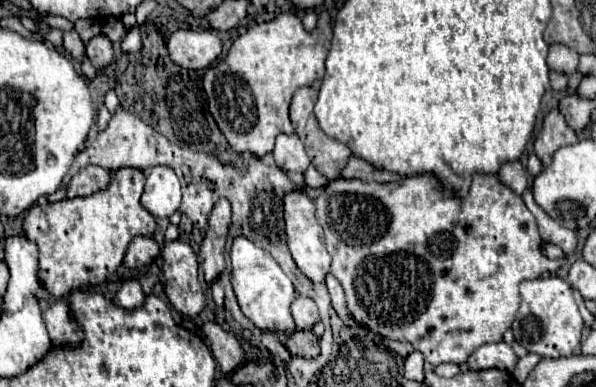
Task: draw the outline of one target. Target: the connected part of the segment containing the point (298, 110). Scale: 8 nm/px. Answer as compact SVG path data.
M304 86L294 92L292 104L290 104L290 120L298 134L298 138L304 142L308 156L312 158L312 164L320 174L324 174L328 180L336 180L346 166L346 160L352 156L350 148L330 136L326 136L318 120L312 112L316 104L318 90Z

